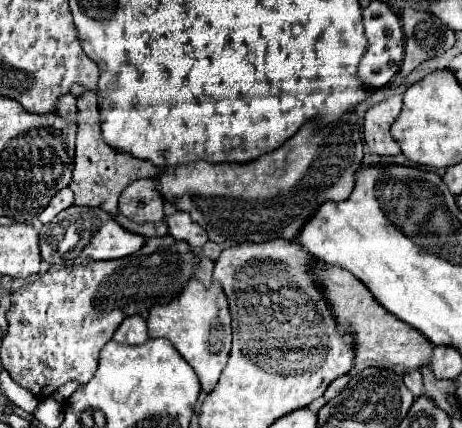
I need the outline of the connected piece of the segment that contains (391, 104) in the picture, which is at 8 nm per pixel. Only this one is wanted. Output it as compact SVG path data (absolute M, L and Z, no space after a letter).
M394 94L388 100L372 106L364 118L364 140L372 154L392 158L400 154L400 146L390 134L390 126L398 118L402 108L402 96Z

